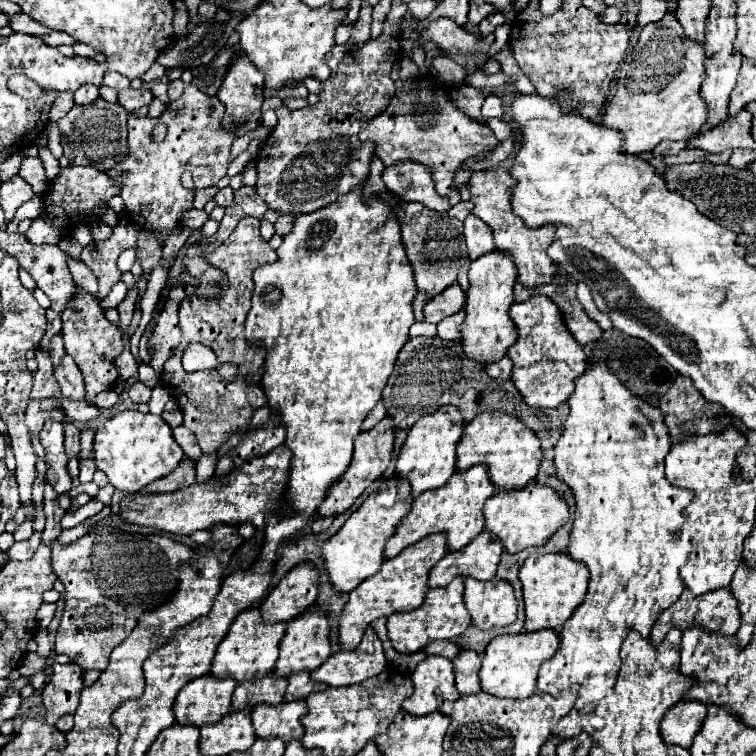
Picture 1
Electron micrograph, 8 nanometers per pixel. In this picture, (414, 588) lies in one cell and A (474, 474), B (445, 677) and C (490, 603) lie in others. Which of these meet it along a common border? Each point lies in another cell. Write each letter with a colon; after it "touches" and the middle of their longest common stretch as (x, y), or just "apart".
A: touches (420, 540)
B: apart
C: apart

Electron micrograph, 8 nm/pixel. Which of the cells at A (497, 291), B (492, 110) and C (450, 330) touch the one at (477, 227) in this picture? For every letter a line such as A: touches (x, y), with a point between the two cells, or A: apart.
A: touches (482, 254)
B: apart
C: apart

